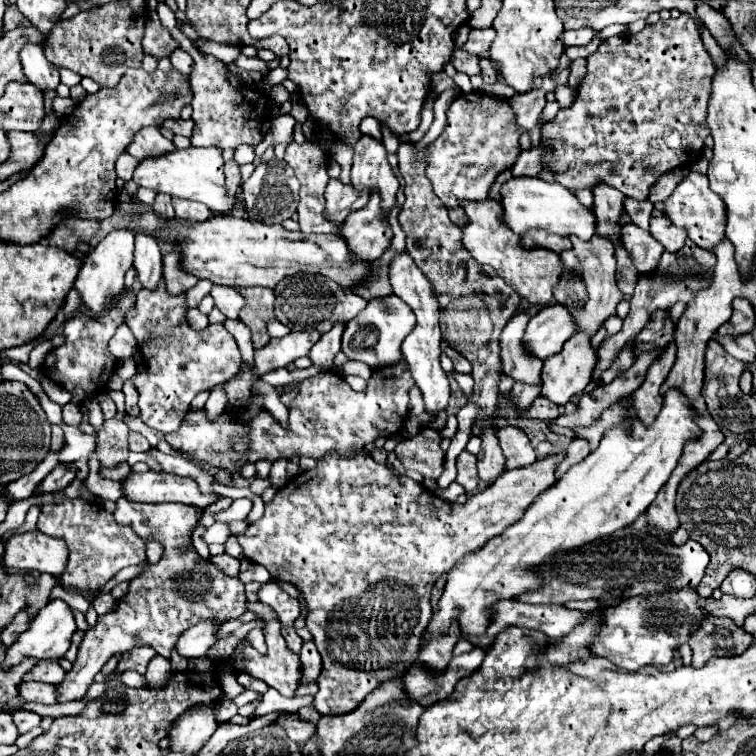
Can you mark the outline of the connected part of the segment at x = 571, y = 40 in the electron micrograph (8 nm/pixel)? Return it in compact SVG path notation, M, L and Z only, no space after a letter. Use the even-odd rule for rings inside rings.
M579 28L579 30L571 30L563 34L563 44L565 46L583 46L589 44L599 32L591 30L591 28Z

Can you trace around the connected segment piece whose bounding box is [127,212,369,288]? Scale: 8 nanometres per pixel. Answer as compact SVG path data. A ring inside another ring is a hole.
M155 212L133 214L127 226L133 234L147 234L173 242L181 252L181 268L199 280L211 280L221 286L267 286L275 288L285 276L297 274L297 270L309 270L329 276L343 288L351 288L367 276L367 262L351 264L349 248L337 234L303 234L287 232L283 226L269 226L261 222L249 222L233 216L213 216L205 222L187 220L163 220Z

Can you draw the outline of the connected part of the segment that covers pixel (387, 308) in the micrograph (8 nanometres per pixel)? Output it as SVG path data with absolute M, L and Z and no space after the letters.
M391 294L387 298L373 298L359 316L347 322L347 328L343 332L343 352L351 360L361 360L371 368L393 366L403 358L401 342L409 336L413 328L415 328L415 314L399 296Z

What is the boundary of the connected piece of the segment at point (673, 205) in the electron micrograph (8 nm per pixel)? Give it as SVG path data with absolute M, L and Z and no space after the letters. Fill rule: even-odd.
M689 172L683 182L673 190L673 194L663 202L665 216L679 228L687 230L687 238L703 250L713 250L713 246L725 236L727 224L727 206L723 200L709 188L707 176L699 172Z

